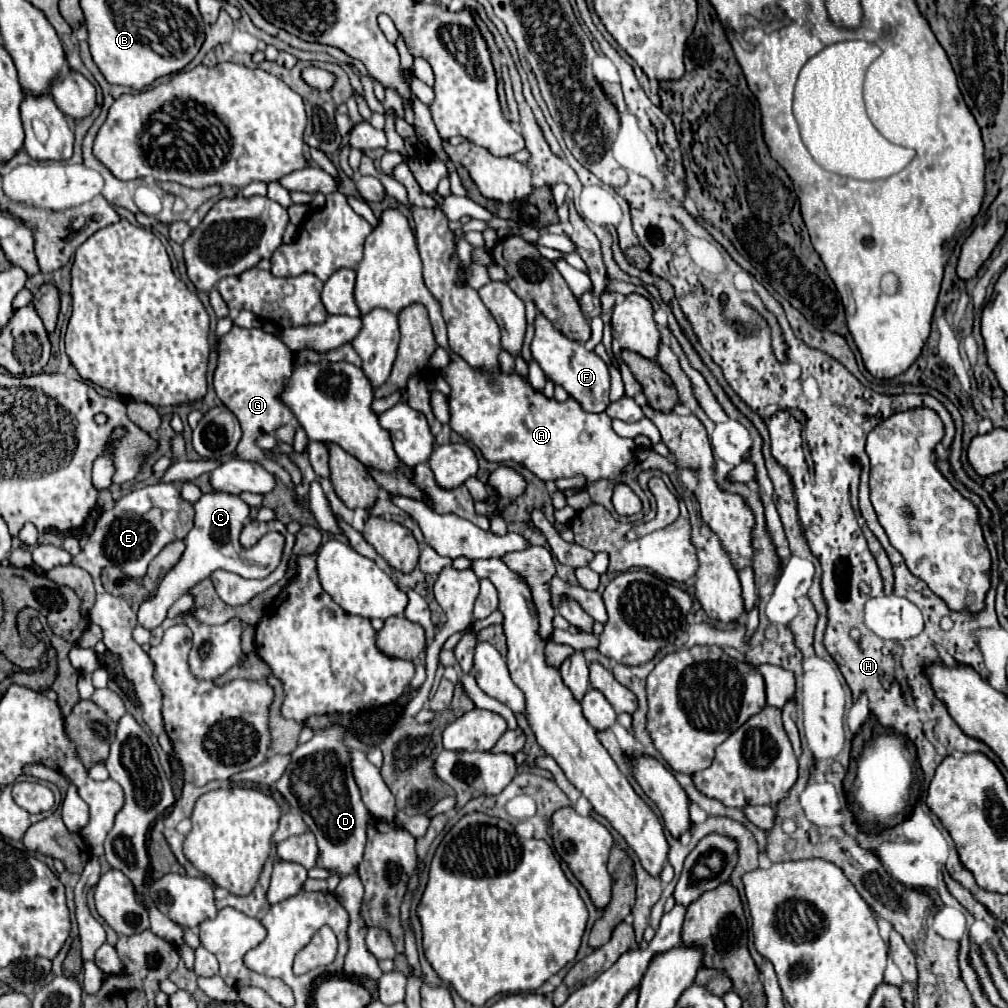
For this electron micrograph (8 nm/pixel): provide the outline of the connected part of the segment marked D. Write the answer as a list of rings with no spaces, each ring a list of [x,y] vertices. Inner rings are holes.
[[[331,724],[329,728],[323,728],[323,730],[315,732],[315,736],[309,742],[299,744],[295,748],[295,752],[291,754],[291,762],[289,762],[285,774],[277,782],[277,790],[289,802],[291,812],[299,814],[305,820],[305,824],[309,826],[309,830],[315,834],[315,838],[317,838],[317,846],[319,846],[317,866],[335,870],[341,876],[357,872],[357,866],[359,866],[359,862],[363,858],[365,840],[367,840],[367,824],[371,820],[369,810],[361,802],[359,786],[355,784],[355,778],[353,778],[353,772],[351,772],[351,756],[349,756],[351,750],[345,744],[345,736],[347,736],[347,730],[343,726],[339,726],[339,724]]]

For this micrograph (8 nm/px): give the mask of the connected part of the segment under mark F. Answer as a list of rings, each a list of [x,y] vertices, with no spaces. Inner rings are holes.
[[[543,314],[535,316],[535,338],[531,342],[531,354],[539,362],[543,374],[555,384],[561,384],[569,392],[569,396],[573,396],[583,406],[583,410],[603,412],[607,408],[611,386],[607,364],[577,340],[567,340],[567,336],[563,336],[563,332],[559,332]]]

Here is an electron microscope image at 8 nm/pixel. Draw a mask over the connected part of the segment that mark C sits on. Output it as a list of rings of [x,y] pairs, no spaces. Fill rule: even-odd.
[[[219,490],[205,492],[199,498],[199,502],[195,502],[195,526],[189,532],[189,536],[185,538],[187,548],[185,548],[179,564],[163,578],[157,594],[139,606],[139,612],[137,612],[139,626],[143,626],[147,630],[157,628],[163,622],[171,604],[179,596],[183,596],[191,586],[195,586],[197,582],[207,578],[217,568],[231,570],[243,578],[265,578],[277,568],[277,564],[281,560],[281,550],[277,550],[277,554],[275,552],[253,554],[251,550],[241,548],[239,534],[241,534],[245,522],[249,520],[249,514],[251,514],[251,508],[237,494],[229,494],[229,492],[219,492]]]

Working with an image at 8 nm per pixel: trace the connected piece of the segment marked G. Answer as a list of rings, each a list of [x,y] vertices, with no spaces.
[[[234,324],[227,334],[219,338],[217,368],[213,374],[217,398],[237,416],[243,430],[243,438],[237,446],[237,456],[241,460],[263,464],[271,474],[279,476],[289,490],[293,488],[289,474],[275,462],[265,460],[263,450],[257,446],[257,438],[261,434],[275,432],[279,426],[293,420],[291,408],[287,408],[287,404],[279,400],[279,392],[283,392],[283,384],[287,384],[287,376],[291,376],[293,360],[293,350],[289,350],[279,340],[279,336],[267,334],[261,328],[245,329]]]

